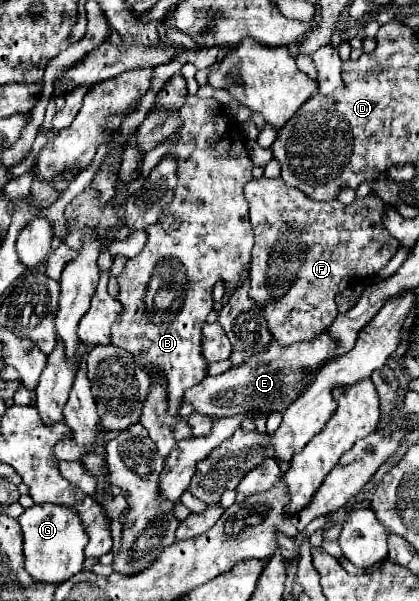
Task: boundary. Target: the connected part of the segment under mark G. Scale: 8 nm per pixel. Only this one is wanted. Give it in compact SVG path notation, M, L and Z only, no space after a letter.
M54 503L32 505L18 517L18 523L22 527L26 571L36 581L58 585L58 583L70 579L72 575L76 575L78 571L82 571L84 547L88 543L88 535L74 509L54 505Z

